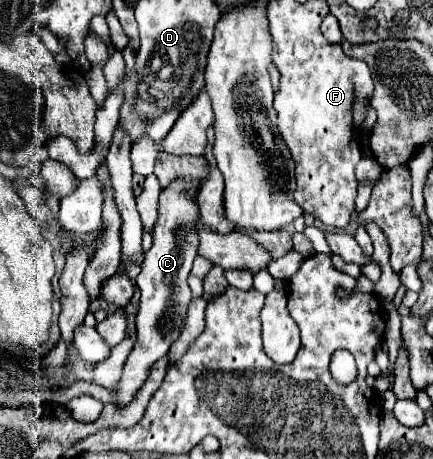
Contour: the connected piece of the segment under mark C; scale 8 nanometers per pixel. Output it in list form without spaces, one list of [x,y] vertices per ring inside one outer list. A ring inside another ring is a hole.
[[[181,180],[173,182],[167,190],[161,192],[161,198],[159,198],[159,220],[153,228],[153,246],[149,252],[145,252],[145,262],[137,276],[137,286],[141,290],[141,302],[139,302],[139,314],[137,314],[137,342],[135,342],[131,354],[127,356],[121,380],[117,382],[117,386],[113,390],[79,380],[58,389],[45,388],[41,390],[43,401],[66,406],[74,397],[91,395],[103,404],[115,404],[119,408],[125,408],[135,400],[135,396],[141,390],[141,386],[145,384],[147,374],[153,368],[153,364],[169,352],[171,342],[181,332],[183,318],[185,318],[187,306],[191,302],[191,288],[187,284],[187,276],[189,276],[191,264],[197,256],[197,252],[195,252],[197,250],[197,232],[195,232],[193,224],[199,216],[199,208],[197,208],[197,200],[193,202],[185,196],[183,186],[185,184],[181,184]]]

